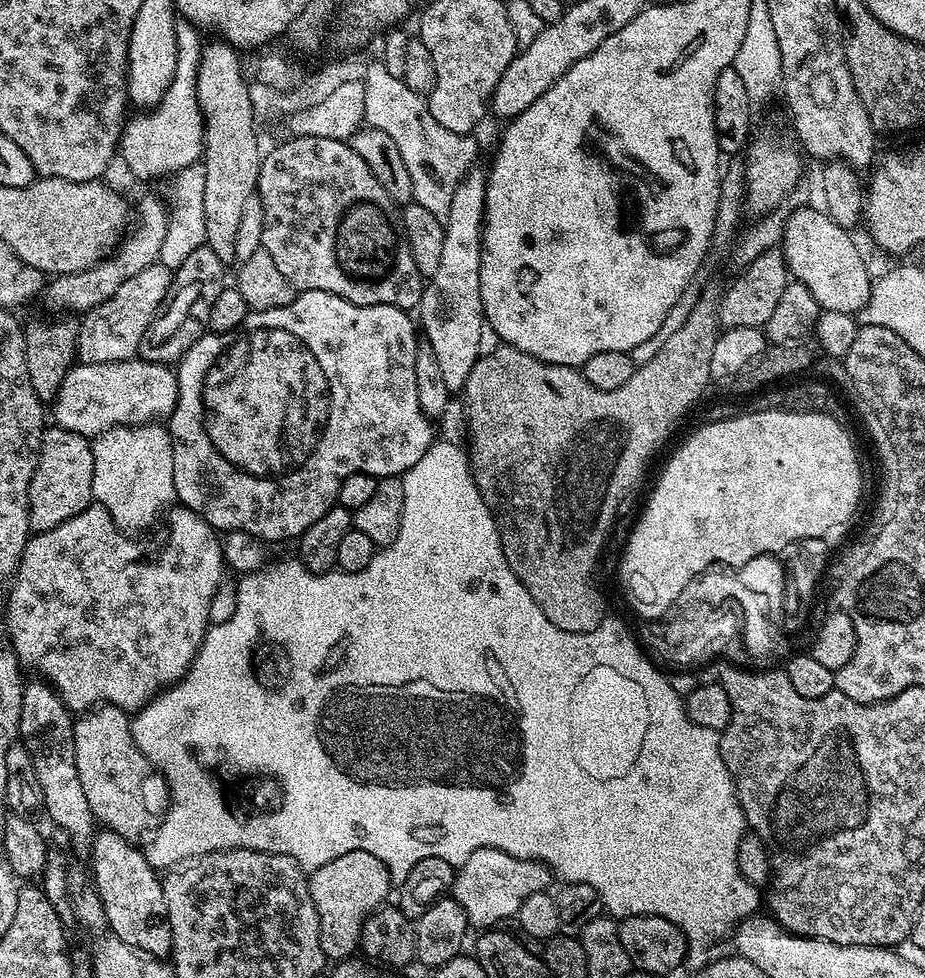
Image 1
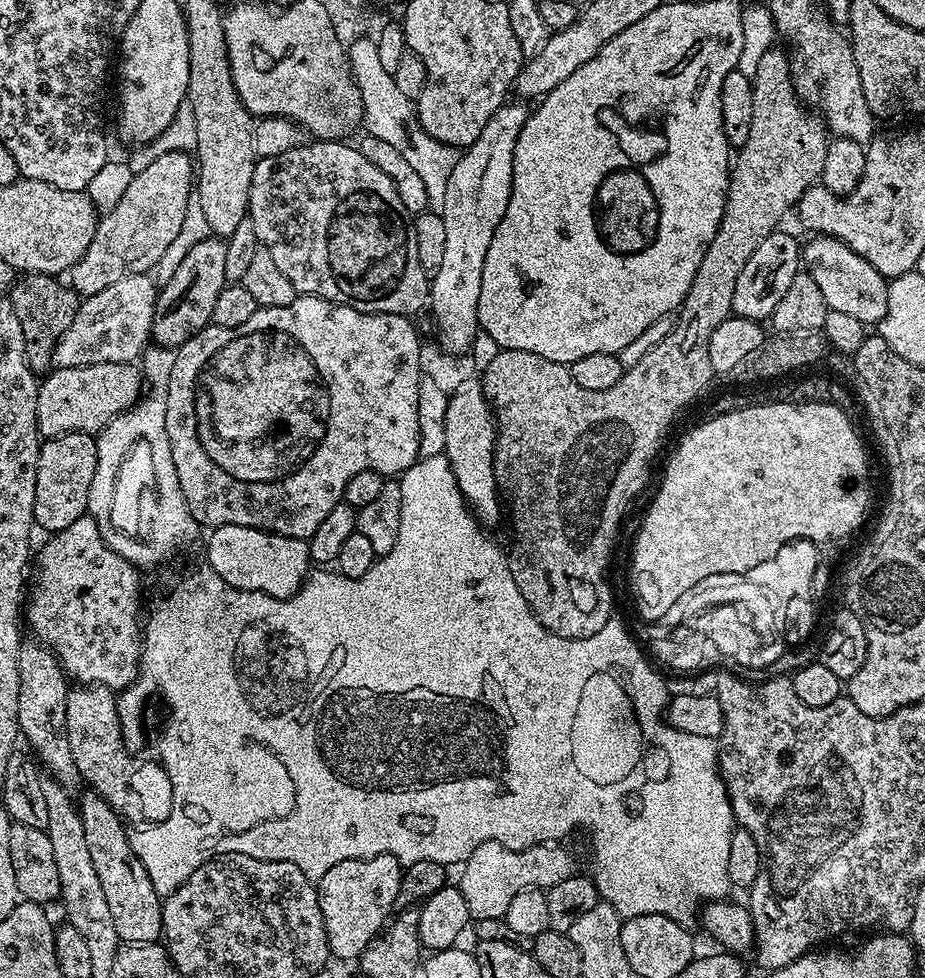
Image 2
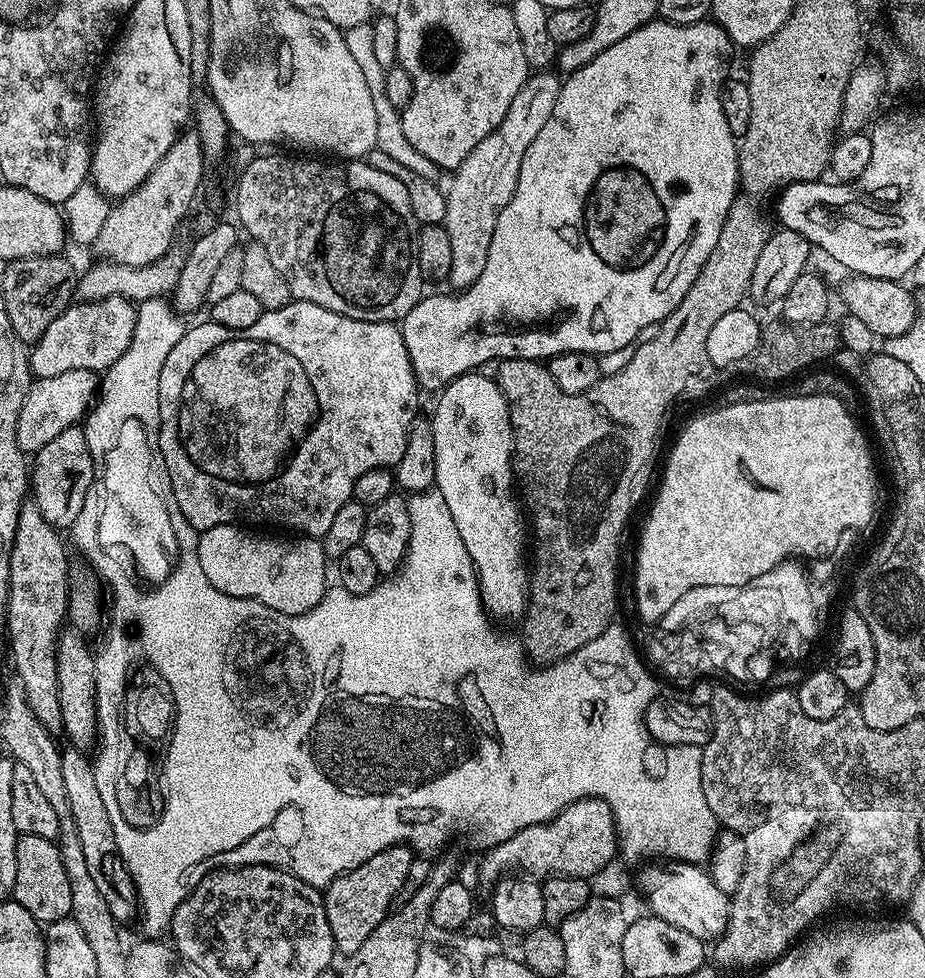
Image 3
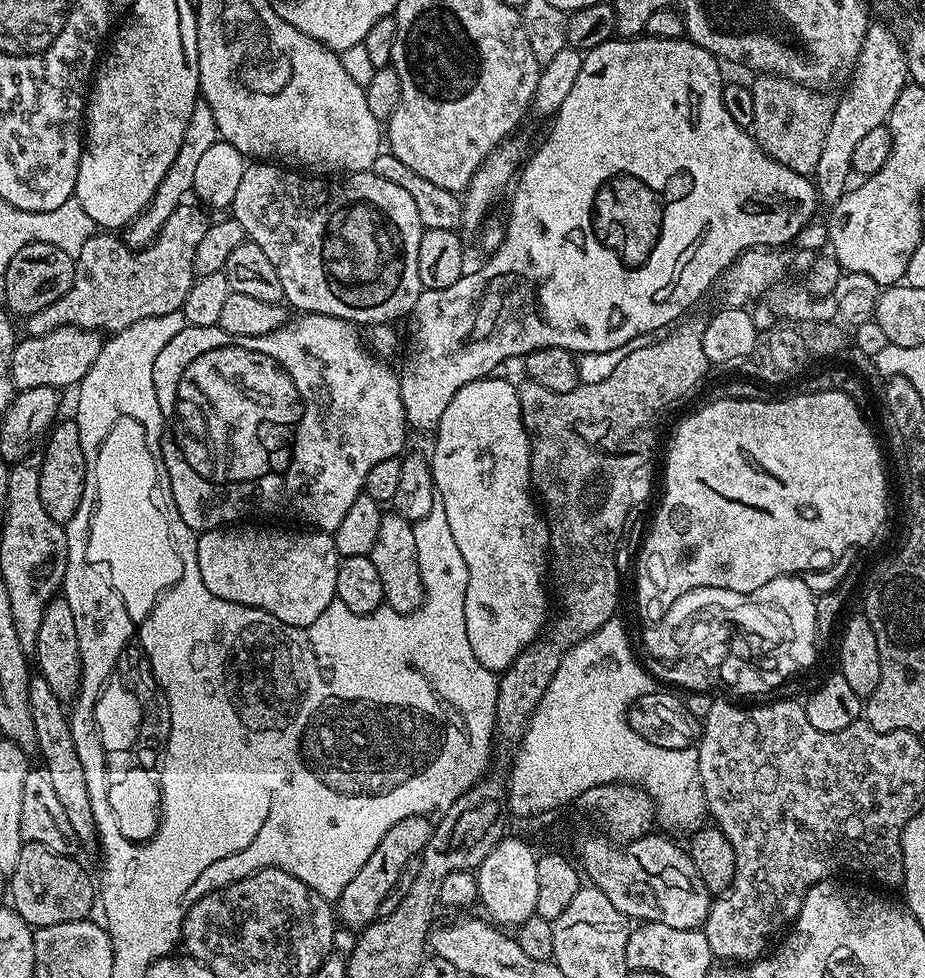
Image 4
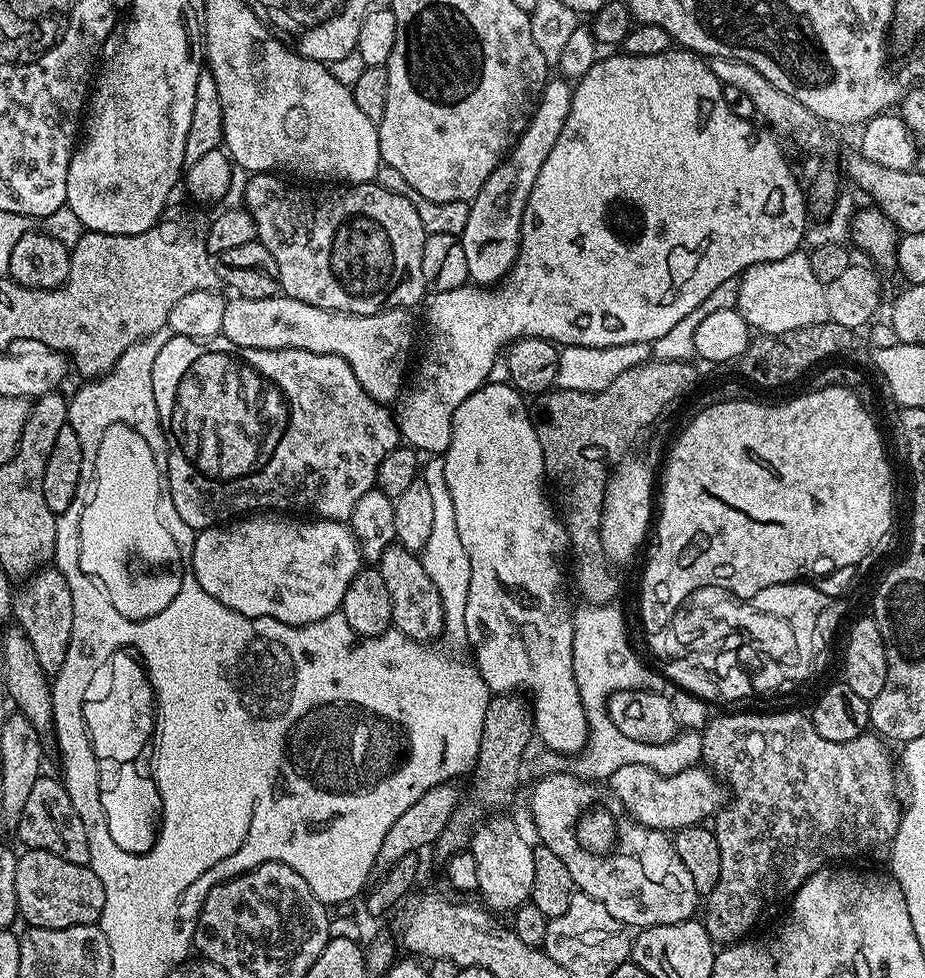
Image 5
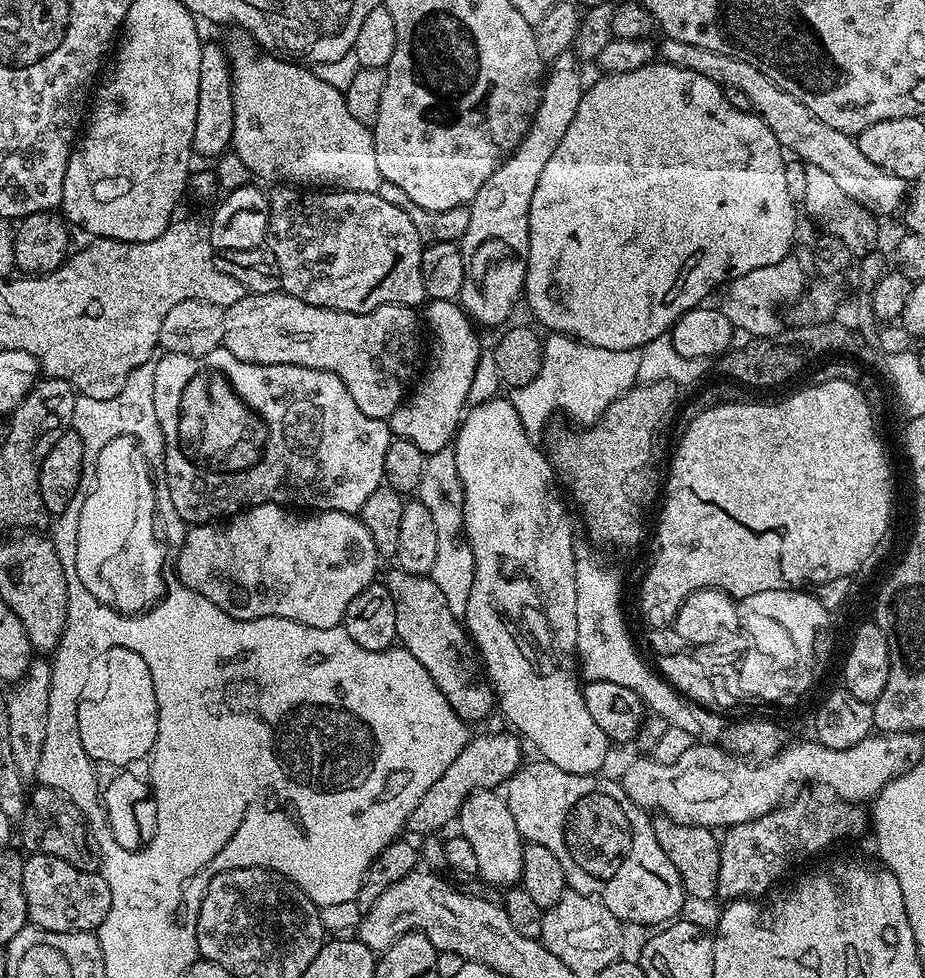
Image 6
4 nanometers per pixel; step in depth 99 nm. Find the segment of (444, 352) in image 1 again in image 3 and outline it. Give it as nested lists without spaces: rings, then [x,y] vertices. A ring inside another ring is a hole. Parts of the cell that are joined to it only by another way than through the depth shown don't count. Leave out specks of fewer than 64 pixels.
[[[533,71],[522,90],[518,90],[514,102],[510,102],[506,118],[502,118],[494,131],[486,134],[486,138],[466,154],[466,162],[451,173],[452,181],[446,184],[443,226],[450,234],[452,264],[447,283],[453,284],[453,289],[463,290],[478,282],[478,274],[482,274],[486,266],[486,254],[490,254],[490,238],[494,238],[498,214],[502,214],[518,186],[518,170],[522,170],[522,158],[526,158],[530,142],[538,138],[542,126],[546,126],[550,114],[554,114],[554,102],[558,102],[561,83],[561,77],[555,71]]]

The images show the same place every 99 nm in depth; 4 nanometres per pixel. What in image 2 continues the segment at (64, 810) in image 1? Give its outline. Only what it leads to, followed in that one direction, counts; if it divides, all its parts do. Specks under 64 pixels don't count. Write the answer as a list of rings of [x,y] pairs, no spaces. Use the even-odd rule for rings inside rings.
[[[21,643],[18,654],[18,726],[20,734],[25,741],[28,739],[29,746],[27,747],[34,753],[43,771],[53,780],[57,780],[61,788],[72,790],[75,784],[81,783],[81,778],[78,774],[78,766],[74,766],[74,754],[70,754],[70,738],[66,730],[66,706],[68,705],[70,680],[64,675],[63,666],[56,661],[56,657],[43,644],[31,643]]]

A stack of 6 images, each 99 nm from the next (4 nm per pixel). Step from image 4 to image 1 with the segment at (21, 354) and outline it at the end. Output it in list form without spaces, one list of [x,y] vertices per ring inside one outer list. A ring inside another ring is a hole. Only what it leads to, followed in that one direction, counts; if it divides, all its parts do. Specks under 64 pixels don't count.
[[[159,262],[146,266],[142,274],[122,282],[106,302],[83,313],[80,333],[76,335],[76,354],[79,363],[105,364],[133,359],[139,353],[140,343],[156,313],[164,307],[174,288],[173,269]]]

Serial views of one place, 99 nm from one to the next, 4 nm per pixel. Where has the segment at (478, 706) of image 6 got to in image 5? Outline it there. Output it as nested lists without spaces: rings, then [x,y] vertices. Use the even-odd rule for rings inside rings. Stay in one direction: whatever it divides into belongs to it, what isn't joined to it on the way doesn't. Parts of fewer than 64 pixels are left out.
[[[394,542],[386,554],[382,554],[378,567],[386,582],[386,590],[390,590],[395,631],[421,642],[432,642],[435,636],[439,637],[446,627],[446,613],[434,582],[430,582],[430,574],[426,574],[423,559]]]

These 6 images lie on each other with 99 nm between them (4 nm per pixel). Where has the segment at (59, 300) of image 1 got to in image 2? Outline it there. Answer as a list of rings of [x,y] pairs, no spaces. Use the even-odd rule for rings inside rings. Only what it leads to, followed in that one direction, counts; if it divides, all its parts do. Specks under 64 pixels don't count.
[[[187,151],[161,152],[133,175],[130,186],[114,207],[99,217],[96,233],[80,261],[66,273],[67,283],[77,296],[87,298],[114,286],[124,276],[142,276],[155,269],[159,258],[182,230],[183,219],[187,217],[187,206],[194,196],[194,160]]]

